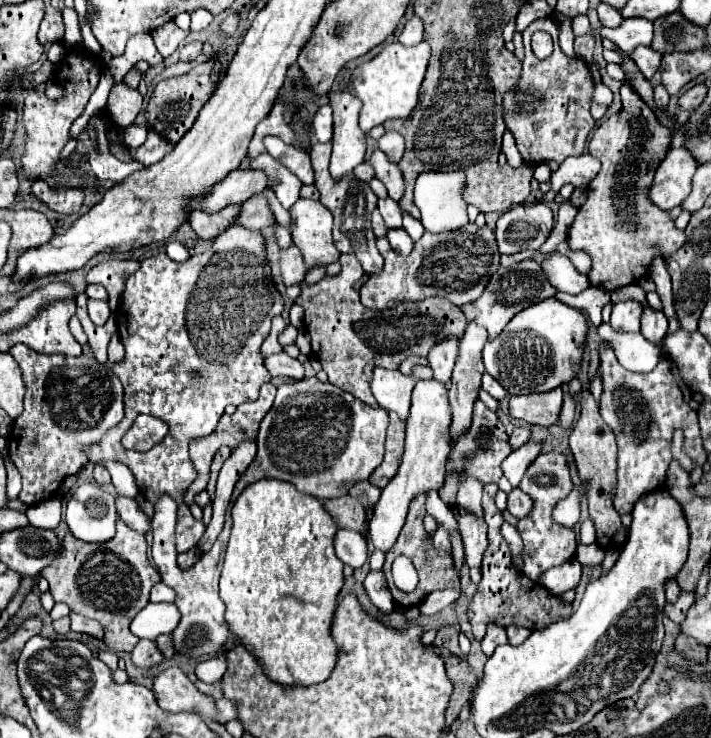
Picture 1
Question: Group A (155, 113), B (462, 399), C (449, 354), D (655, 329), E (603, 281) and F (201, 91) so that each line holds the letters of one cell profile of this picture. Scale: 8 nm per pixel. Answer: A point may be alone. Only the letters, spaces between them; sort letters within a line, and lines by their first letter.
A F
B
C
D
E

